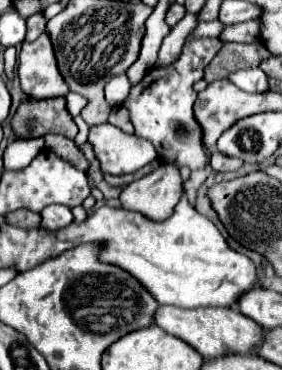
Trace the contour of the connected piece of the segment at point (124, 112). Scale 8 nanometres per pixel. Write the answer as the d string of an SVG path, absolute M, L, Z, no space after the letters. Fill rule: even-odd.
M121 106L119 110L111 110L109 122L115 124L115 126L119 126L119 128L121 128L123 132L127 132L127 134L133 134L133 132L135 132L135 128L131 126L131 120L129 120L129 110L127 110L125 106Z

